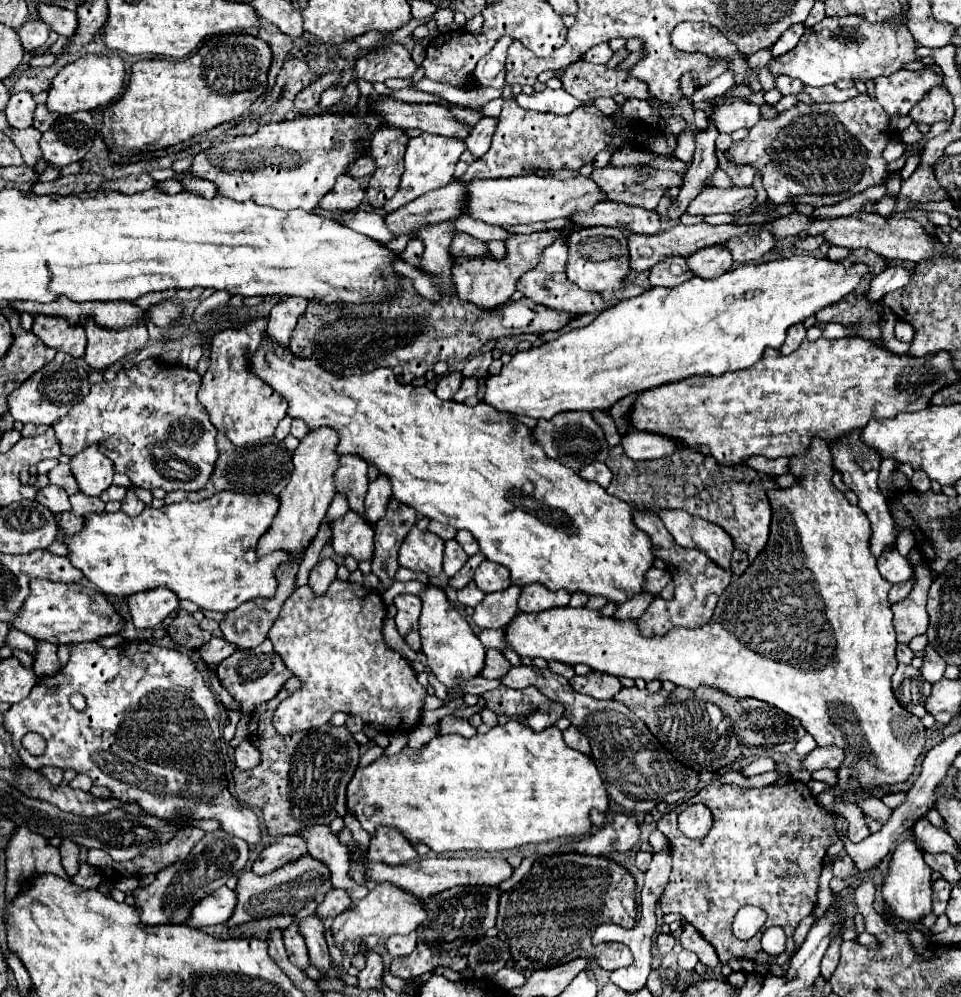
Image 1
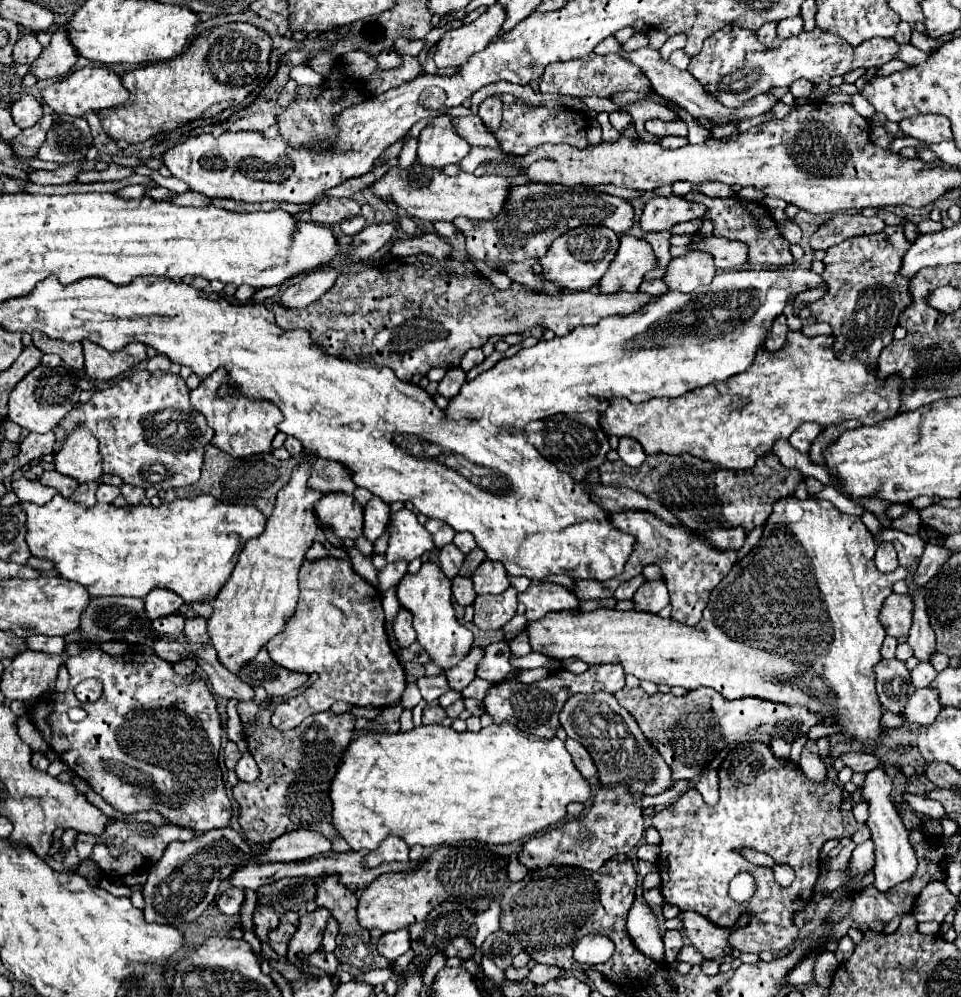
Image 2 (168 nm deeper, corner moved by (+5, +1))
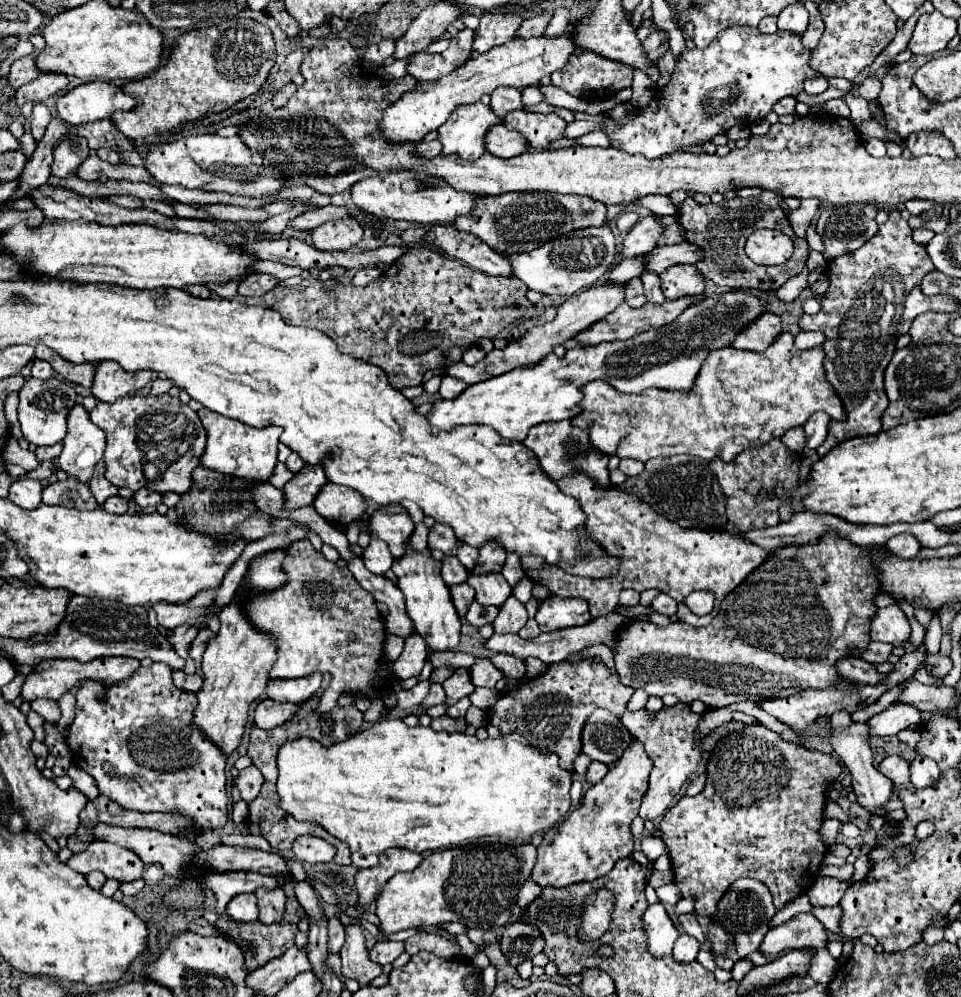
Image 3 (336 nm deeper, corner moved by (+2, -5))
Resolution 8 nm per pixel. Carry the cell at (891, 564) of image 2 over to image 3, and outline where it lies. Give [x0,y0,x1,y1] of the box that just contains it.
[886,534,920,560]

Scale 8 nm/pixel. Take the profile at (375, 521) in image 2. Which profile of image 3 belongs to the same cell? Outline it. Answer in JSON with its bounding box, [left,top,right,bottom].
[362,538,394,574]

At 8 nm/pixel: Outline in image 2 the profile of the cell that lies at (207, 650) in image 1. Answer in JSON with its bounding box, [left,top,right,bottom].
[173,660,197,676]

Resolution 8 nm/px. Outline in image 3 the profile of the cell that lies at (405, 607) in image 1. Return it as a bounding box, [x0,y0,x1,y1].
[392,632,428,680]

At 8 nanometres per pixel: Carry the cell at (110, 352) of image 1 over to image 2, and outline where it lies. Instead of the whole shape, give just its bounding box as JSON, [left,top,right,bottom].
[83,342,147,382]

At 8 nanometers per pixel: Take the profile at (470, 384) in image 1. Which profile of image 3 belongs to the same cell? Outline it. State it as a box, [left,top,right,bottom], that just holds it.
[446,282,626,384]

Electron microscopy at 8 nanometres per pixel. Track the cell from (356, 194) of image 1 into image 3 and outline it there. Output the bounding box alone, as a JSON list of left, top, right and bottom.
[312,218,364,252]

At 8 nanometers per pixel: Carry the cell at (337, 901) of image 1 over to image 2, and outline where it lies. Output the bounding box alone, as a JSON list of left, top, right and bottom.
[287,908,329,964]

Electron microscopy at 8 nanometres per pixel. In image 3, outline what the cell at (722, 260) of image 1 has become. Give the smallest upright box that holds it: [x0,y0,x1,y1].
[662,266,706,300]

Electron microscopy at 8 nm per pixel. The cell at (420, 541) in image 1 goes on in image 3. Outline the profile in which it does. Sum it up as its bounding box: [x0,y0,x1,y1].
[370,504,414,558]

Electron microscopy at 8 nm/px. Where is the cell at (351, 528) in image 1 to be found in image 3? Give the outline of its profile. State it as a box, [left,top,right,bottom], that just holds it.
[314,484,366,528]

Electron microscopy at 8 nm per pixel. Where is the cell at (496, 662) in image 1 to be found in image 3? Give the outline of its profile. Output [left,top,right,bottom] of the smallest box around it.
[444,668,474,704]

